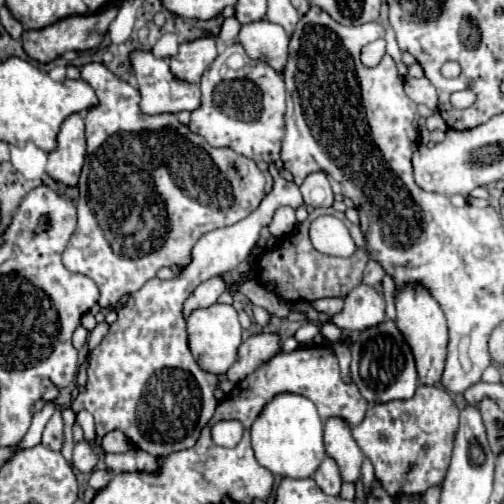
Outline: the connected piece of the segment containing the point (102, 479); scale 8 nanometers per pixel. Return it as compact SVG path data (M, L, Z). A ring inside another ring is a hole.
M92 471L88 485L94 487L96 491L100 491L100 489L104 489L110 483L110 479L112 479L112 473L110 471Z

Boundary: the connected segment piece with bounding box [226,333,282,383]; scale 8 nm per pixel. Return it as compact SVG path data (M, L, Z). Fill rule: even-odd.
M254 333L250 335L238 349L236 363L228 369L226 377L232 383L238 383L252 371L256 371L262 363L274 357L282 349L282 339L278 333Z

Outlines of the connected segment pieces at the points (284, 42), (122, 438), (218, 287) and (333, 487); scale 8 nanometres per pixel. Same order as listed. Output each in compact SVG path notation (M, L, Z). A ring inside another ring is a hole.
M266 19L260 23L250 23L248 27L240 29L238 41L252 59L268 63L278 73L284 71L290 37L280 25L268 23Z
M118 429L106 433L104 439L102 439L102 449L106 453L126 453L132 447L134 447L132 441L122 431L118 431Z
M212 277L212 279L206 279L202 281L194 291L192 295L184 301L182 305L182 315L188 317L192 311L196 309L202 309L202 307L210 307L216 303L216 299L220 297L220 293L226 291L226 283L220 279L220 277Z
M324 459L322 465L316 469L316 473L312 475L312 479L316 481L316 485L326 493L326 495L338 495L340 493L340 485L342 485L342 479L340 479L340 473L338 473L338 467L332 459Z

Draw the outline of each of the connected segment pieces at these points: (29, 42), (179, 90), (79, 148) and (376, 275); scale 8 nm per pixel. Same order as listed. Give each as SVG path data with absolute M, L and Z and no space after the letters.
M108 5L102 11L94 13L94 15L82 15L82 17L66 17L60 19L58 23L44 27L44 29L34 29L34 31L24 31L22 33L22 47L26 51L26 55L38 63L50 63L56 57L64 55L66 51L88 51L94 49L102 43L108 25L112 23L112 19L118 13L118 5Z
M134 51L130 55L134 77L140 85L140 109L146 115L158 113L180 113L180 111L194 111L200 107L200 87L188 81L176 79L170 71L169 59L156 59L150 51Z
M70 115L58 133L58 147L50 153L46 173L68 187L78 183L82 165L86 155L86 139L84 139L84 121L82 115Z
M370 261L370 263L366 265L366 269L364 269L362 283L364 283L364 285L376 285L376 283L382 281L382 277L384 277L384 269L380 267L380 263Z

